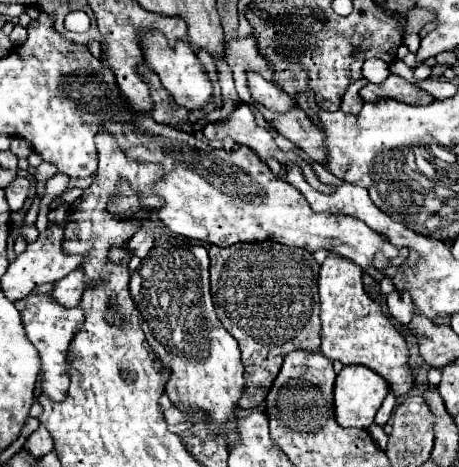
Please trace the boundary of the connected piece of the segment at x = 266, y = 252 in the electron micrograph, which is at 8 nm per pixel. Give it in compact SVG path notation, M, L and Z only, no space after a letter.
M236 243L228 249L210 247L208 253L216 313L238 341L246 369L246 391L240 407L258 409L280 373L284 355L298 349L320 351L320 265L312 253L278 243Z

